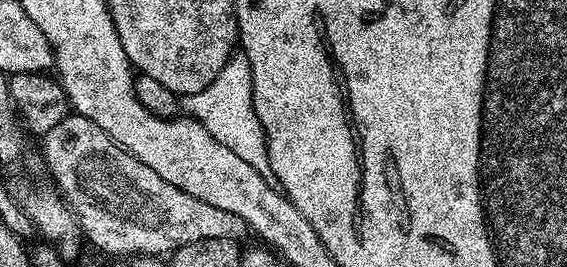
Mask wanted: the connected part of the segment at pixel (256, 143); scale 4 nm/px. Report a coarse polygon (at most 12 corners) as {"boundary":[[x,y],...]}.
{"boundary":[[237,50],[183,108],[227,150],[270,175],[253,109],[251,66]]}

